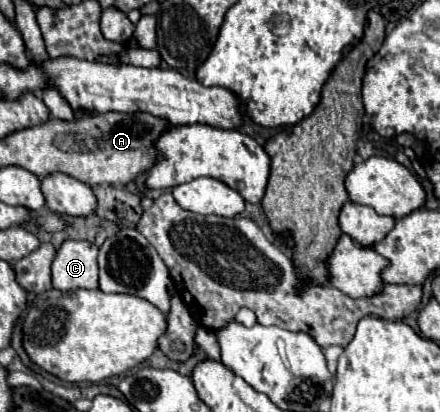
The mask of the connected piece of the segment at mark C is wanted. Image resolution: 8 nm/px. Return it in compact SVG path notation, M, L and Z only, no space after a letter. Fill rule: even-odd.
M66 239L52 261L52 285L60 291L98 287L98 247L88 241Z

